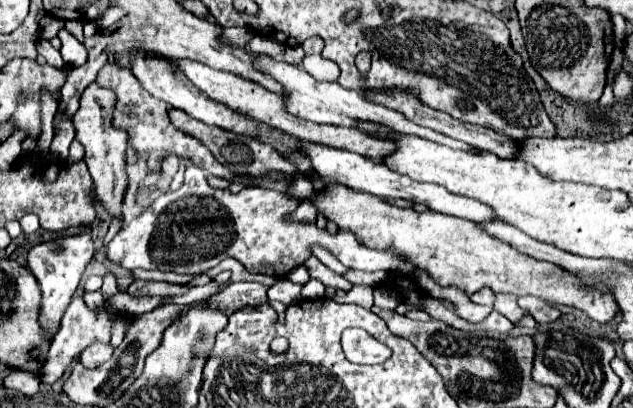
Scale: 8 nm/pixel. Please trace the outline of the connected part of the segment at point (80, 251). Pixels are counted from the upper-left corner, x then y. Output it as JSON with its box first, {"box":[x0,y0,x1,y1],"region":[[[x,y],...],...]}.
{"box":[27,231,95,339],"region":[[[87,231],[81,233],[81,235],[75,235],[75,237],[61,237],[57,241],[39,243],[39,245],[29,249],[27,267],[37,277],[39,287],[41,287],[39,325],[41,325],[45,337],[51,339],[57,333],[61,317],[63,317],[67,305],[71,303],[71,297],[73,297],[73,293],[75,293],[77,285],[79,285],[79,279],[81,279],[83,271],[91,263],[93,253],[95,253],[95,247],[93,247],[91,235]]]}

